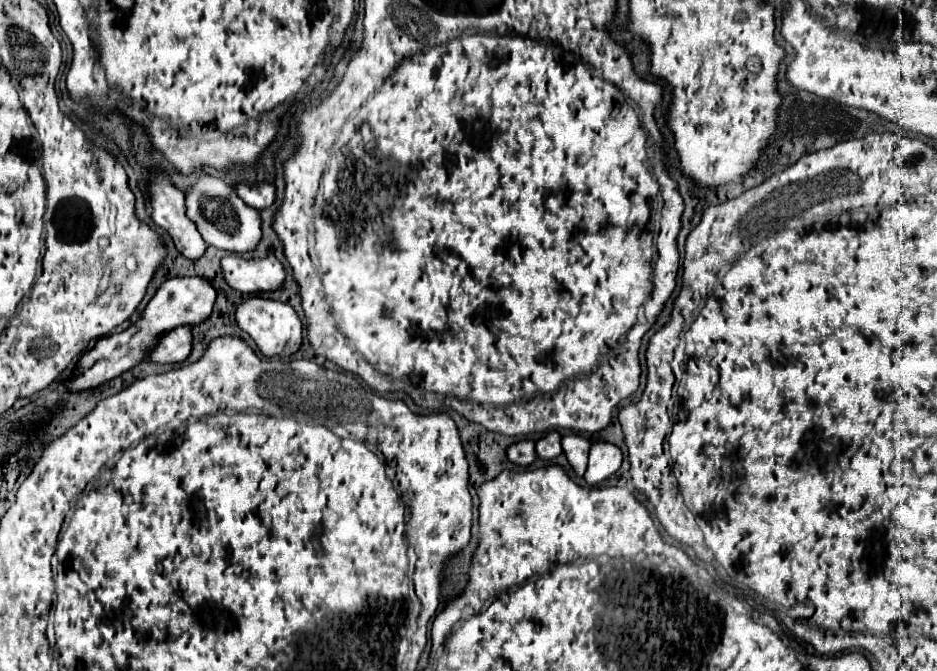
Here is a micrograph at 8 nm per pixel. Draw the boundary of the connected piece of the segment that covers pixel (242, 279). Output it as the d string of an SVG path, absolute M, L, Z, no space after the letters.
M231 253L221 259L221 269L227 283L241 293L279 291L287 277L275 255L267 255L265 259L243 259Z

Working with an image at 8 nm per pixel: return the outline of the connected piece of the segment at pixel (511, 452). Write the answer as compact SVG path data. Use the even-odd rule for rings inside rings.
M525 439L525 441L519 441L519 443L513 443L509 449L507 449L507 457L509 461L513 461L515 465L521 465L521 467L527 467L535 461L537 453L535 453L535 441L531 439Z

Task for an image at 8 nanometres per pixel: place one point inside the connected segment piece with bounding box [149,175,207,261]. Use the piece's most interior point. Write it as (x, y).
(168, 204)

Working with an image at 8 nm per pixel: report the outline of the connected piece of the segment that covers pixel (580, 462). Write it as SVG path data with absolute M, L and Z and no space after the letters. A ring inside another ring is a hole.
M567 435L567 437L563 437L561 445L563 445L563 453L567 455L567 459L569 459L573 471L577 473L577 477L583 477L591 443L581 435Z

